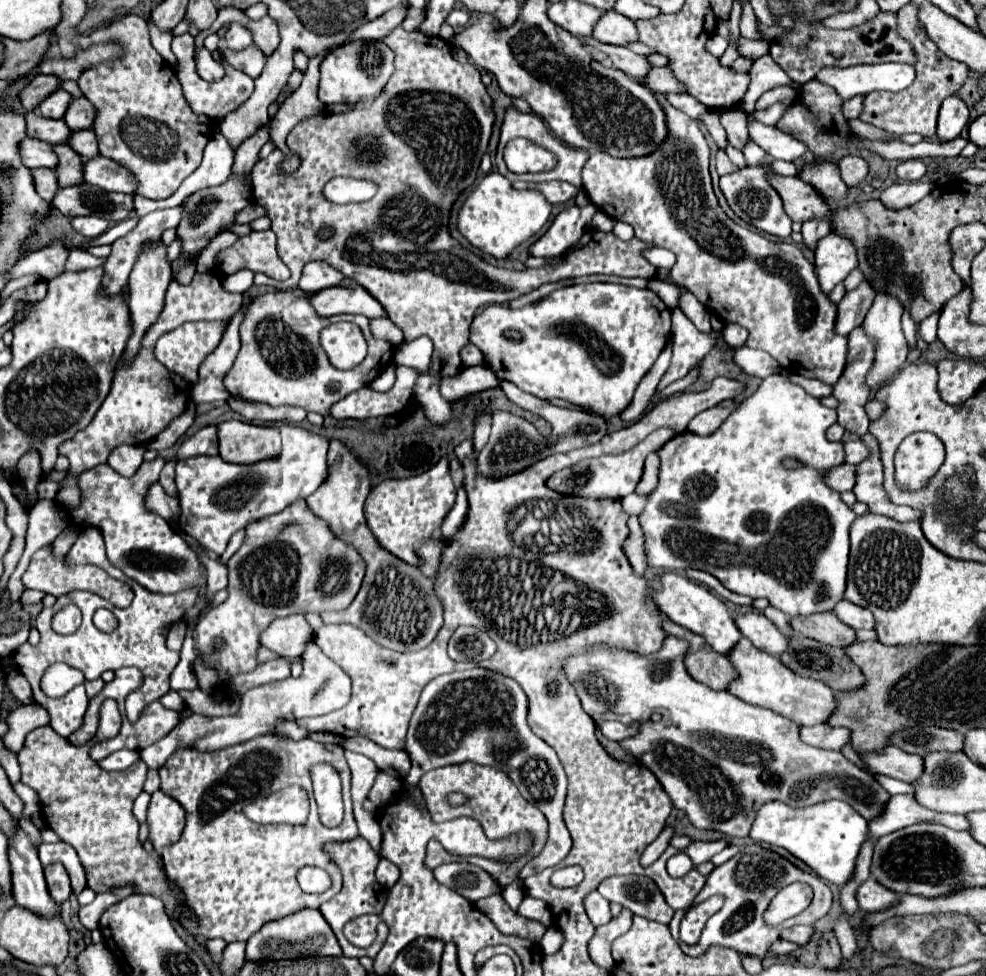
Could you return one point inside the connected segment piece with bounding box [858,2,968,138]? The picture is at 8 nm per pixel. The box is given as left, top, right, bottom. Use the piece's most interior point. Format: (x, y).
(915, 109)

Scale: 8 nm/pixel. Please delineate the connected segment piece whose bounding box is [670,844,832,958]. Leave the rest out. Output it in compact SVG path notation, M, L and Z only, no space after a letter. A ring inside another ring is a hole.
M748 844L744 846L742 852L738 852L734 858L730 858L728 862L724 862L722 866L714 868L714 872L708 876L706 880L706 886L704 890L696 896L696 900L708 900L710 896L714 894L724 894L726 896L726 902L724 906L706 922L706 928L702 932L702 938L696 946L688 946L680 940L678 936L678 926L680 926L680 920L682 916L686 914L686 910L678 910L670 922L670 932L672 932L672 938L680 944L682 952L688 954L688 956L700 956L704 954L710 946L722 946L722 948L732 948L736 950L740 956L756 956L756 958L762 958L770 944L776 942L780 938L780 932L784 928L790 928L790 926L796 926L796 924L814 924L818 918L826 916L826 912L830 910L830 904L832 904L832 892L830 888L824 884L824 880L820 880L816 874L810 874L810 872L804 872L800 868L796 868L792 862L788 862L786 858L778 856L776 852L764 848L762 844ZM792 882L808 882L814 890L814 898L812 898L812 904L800 912L798 916L792 916L788 920L784 920L782 924L778 926L768 926L764 922L764 912L770 904L770 900L788 884Z

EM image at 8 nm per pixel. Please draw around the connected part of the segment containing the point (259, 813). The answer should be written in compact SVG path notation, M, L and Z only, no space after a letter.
M288 786L268 798L254 800L244 812L258 824L306 824L308 794L300 786Z

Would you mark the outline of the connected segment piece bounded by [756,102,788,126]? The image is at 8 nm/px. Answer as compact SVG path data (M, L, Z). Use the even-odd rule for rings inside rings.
M774 104L774 106L770 106L770 108L766 108L766 110L760 110L760 112L756 112L756 118L760 120L760 122L764 122L764 124L770 124L770 126L774 126L782 116L784 116L784 112L788 110L788 106L786 104Z

